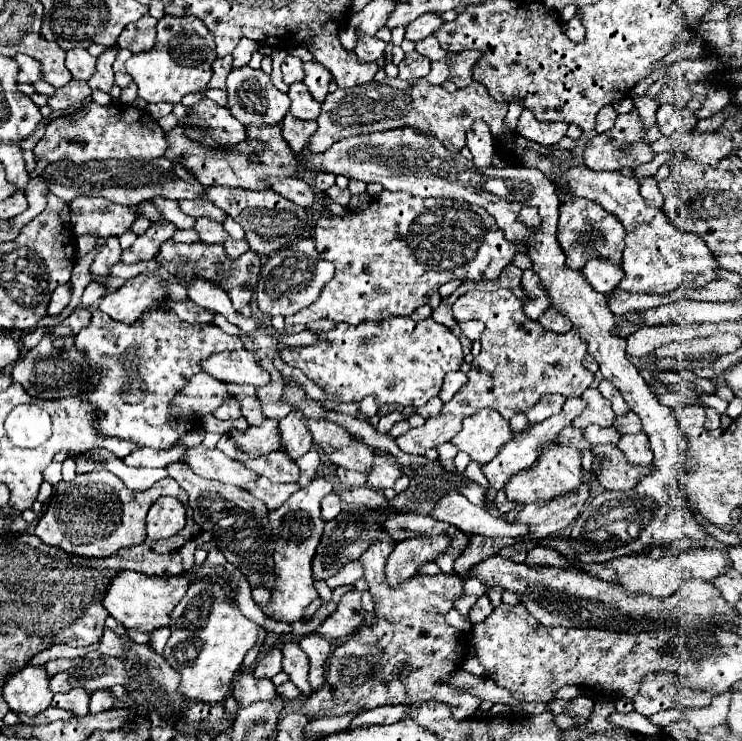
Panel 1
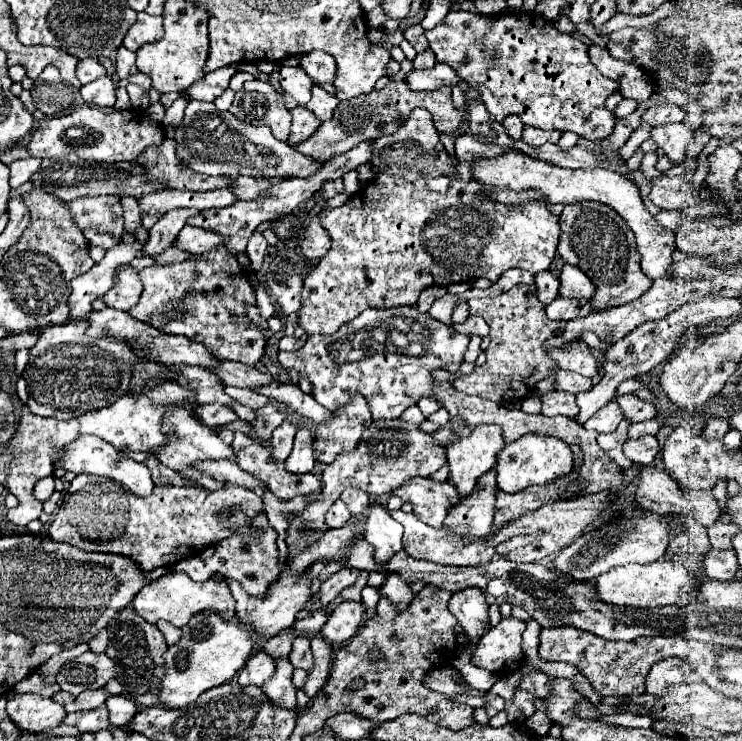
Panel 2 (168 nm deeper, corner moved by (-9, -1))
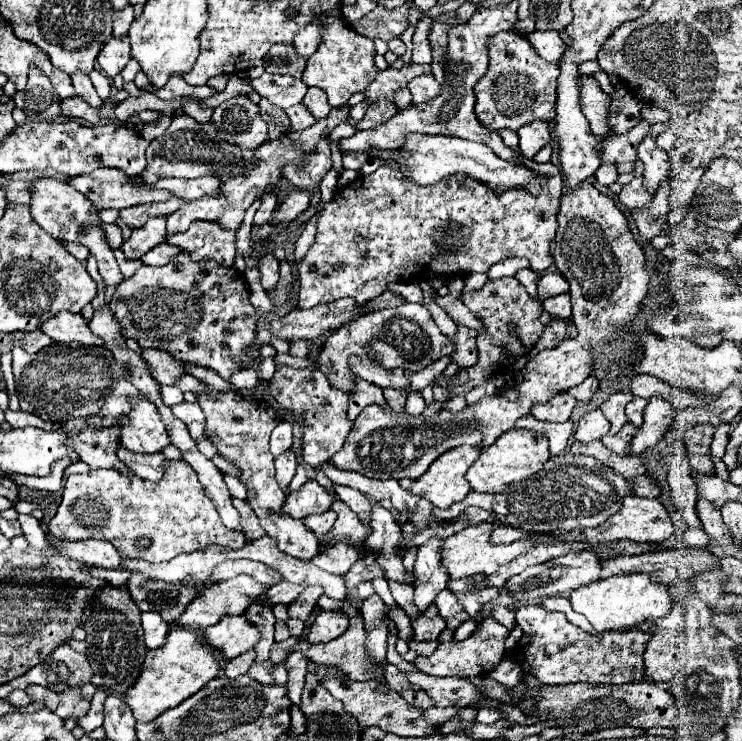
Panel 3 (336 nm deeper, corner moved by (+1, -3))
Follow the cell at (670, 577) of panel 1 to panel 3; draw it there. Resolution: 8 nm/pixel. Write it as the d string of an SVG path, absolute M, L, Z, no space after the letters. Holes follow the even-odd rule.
M618 574L606 580L596 580L588 586L580 586L570 594L572 610L586 616L596 632L628 632L638 628L646 620L668 616L672 602L664 584L652 582L650 574Z

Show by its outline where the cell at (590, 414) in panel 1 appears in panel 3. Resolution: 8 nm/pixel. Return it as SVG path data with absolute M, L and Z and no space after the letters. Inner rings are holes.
M592 410L578 420L574 438L580 442L592 442L592 440L600 440L602 436L606 436L608 430L610 430L610 424L604 418L604 414L600 410Z

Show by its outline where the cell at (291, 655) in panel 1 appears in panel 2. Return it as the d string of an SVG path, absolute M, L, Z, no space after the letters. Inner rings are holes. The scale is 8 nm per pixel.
M296 636L294 644L292 644L292 652L290 652L290 664L294 668L304 668L304 670L312 670L314 666L314 656L310 650L310 640Z

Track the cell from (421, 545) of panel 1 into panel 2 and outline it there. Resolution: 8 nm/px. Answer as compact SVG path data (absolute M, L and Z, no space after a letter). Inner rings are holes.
M390 572L386 584L384 584L380 590L382 590L382 594L386 594L388 600L396 606L396 610L404 610L404 608L412 602L412 598L414 598L412 582L404 580L398 572Z

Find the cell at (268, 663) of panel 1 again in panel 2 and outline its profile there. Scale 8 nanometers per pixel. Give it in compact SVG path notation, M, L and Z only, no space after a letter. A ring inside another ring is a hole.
M288 628L284 632L280 632L278 636L270 638L264 646L264 652L276 662L280 658L288 658L290 654L290 648L292 648L292 640L294 640L294 632Z

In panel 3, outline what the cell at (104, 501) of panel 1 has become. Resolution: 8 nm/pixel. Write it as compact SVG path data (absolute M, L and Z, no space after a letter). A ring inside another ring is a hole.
M164 460L164 476L154 484L146 482L138 476L128 478L126 474L118 470L90 470L86 474L70 474L64 486L62 504L56 512L56 516L48 524L48 532L60 540L106 540L116 546L122 558L140 558L148 562L168 562L180 554L204 550L210 544L218 544L222 548L226 546L244 546L242 532L232 532L224 528L212 500L204 496L204 490L200 488L200 482L196 480L196 472L192 472L192 466L184 464L184 460ZM150 536L152 546L150 548L138 548L138 538Z

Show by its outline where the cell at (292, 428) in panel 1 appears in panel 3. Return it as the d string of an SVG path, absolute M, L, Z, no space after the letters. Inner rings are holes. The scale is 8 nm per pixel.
M288 450L288 452L284 452L282 456L276 458L276 480L278 480L282 490L286 490L290 486L294 474L296 474L296 466L298 464L296 464L294 450Z

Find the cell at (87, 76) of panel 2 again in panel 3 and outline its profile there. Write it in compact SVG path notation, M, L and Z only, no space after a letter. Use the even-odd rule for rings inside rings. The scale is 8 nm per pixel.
M76 72L74 76L72 76L72 84L74 84L74 90L76 90L76 94L84 100L84 102L88 102L92 108L102 108L102 98L96 94L96 90L94 90L94 86L92 86L92 82L90 82L90 78L86 76L86 74L82 74L82 72Z

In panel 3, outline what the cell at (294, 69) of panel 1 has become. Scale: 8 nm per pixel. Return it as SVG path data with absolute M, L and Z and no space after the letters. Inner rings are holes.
M264 72L260 78L248 80L248 84L252 86L252 90L262 96L268 98L272 104L280 106L282 110L288 110L294 104L300 104L308 86L292 76L272 76L268 72Z

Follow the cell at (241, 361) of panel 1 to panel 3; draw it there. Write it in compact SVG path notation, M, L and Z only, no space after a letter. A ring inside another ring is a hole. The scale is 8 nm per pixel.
M58 312L56 316L40 324L40 332L44 332L46 336L50 336L54 342L60 344L78 342L82 346L102 346L102 342L96 336L92 336L82 314Z

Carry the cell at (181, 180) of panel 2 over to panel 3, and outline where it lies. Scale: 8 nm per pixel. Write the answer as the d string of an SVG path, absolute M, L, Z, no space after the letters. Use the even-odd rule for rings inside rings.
M98 168L92 174L70 178L68 184L80 194L84 194L98 212L108 208L124 210L130 206L172 198L172 194L164 190L144 190L128 184L124 172L116 168Z

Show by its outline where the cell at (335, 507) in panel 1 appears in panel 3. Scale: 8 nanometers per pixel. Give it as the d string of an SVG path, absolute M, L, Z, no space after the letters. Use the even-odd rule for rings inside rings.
M328 510L324 514L316 514L316 516L308 516L304 518L304 526L316 534L316 538L322 538L324 534L328 534L332 530L332 524L336 520L336 512L334 510Z

